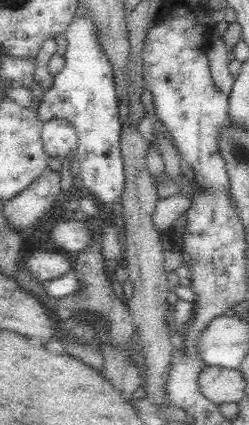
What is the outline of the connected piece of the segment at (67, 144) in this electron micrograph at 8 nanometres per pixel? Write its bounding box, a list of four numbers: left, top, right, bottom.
[41,120,78,161]

